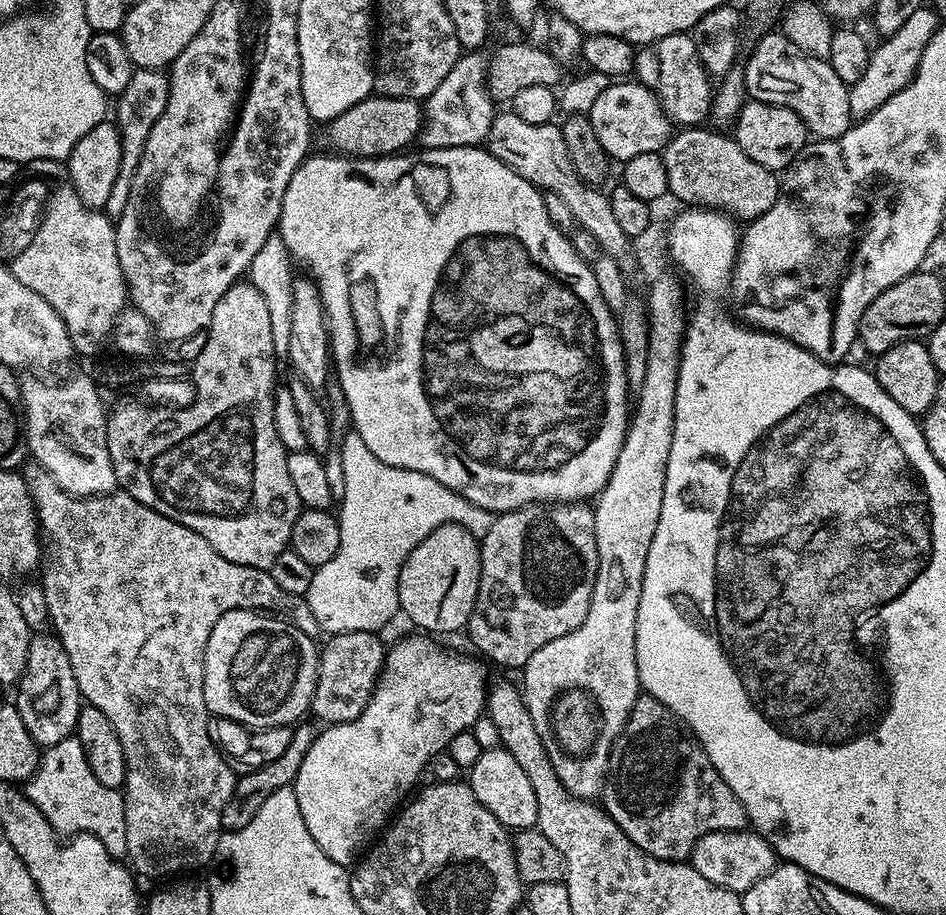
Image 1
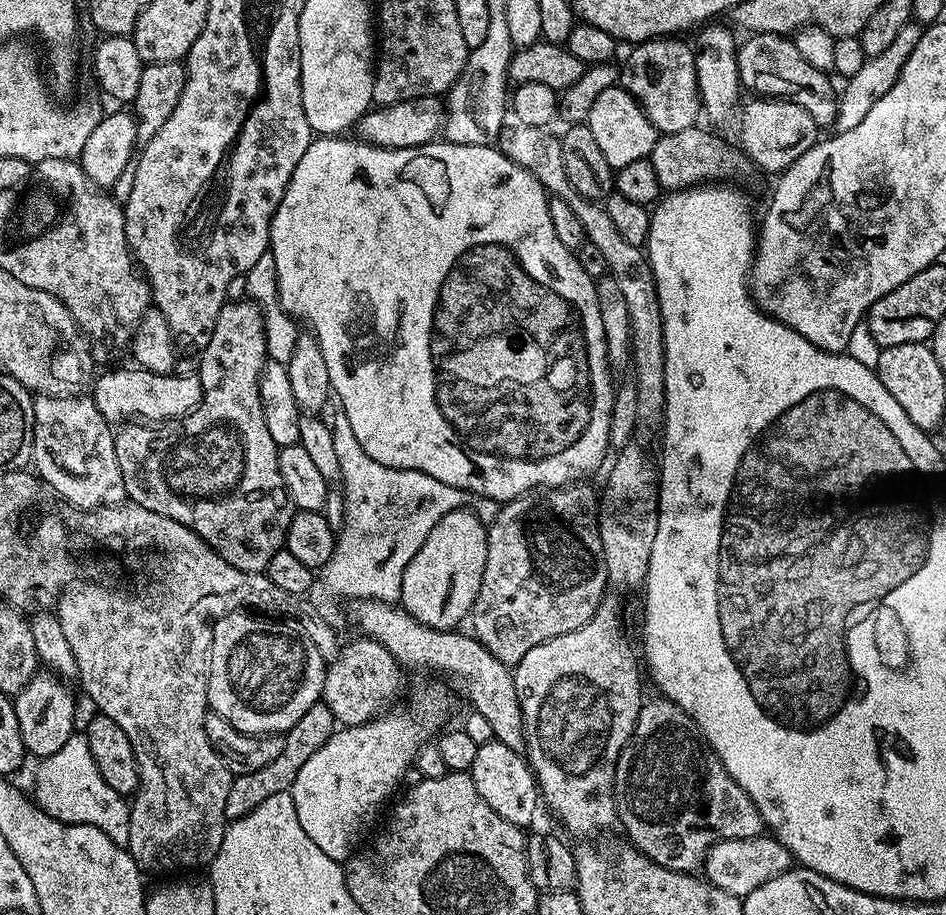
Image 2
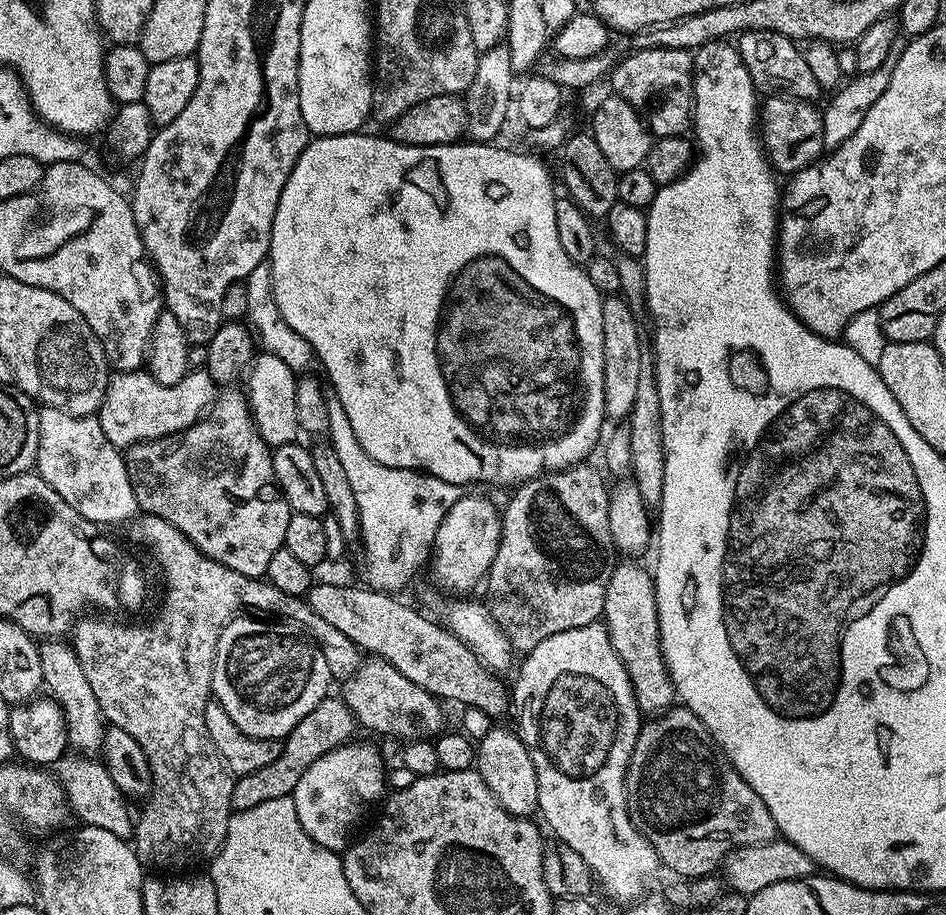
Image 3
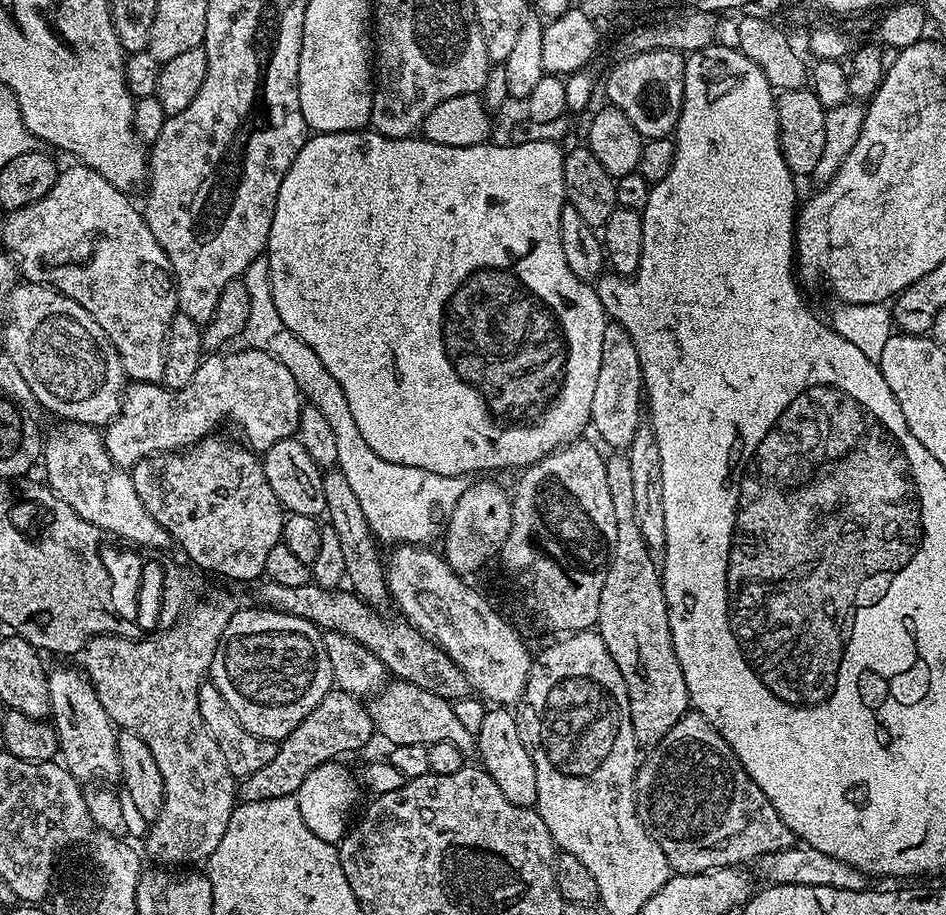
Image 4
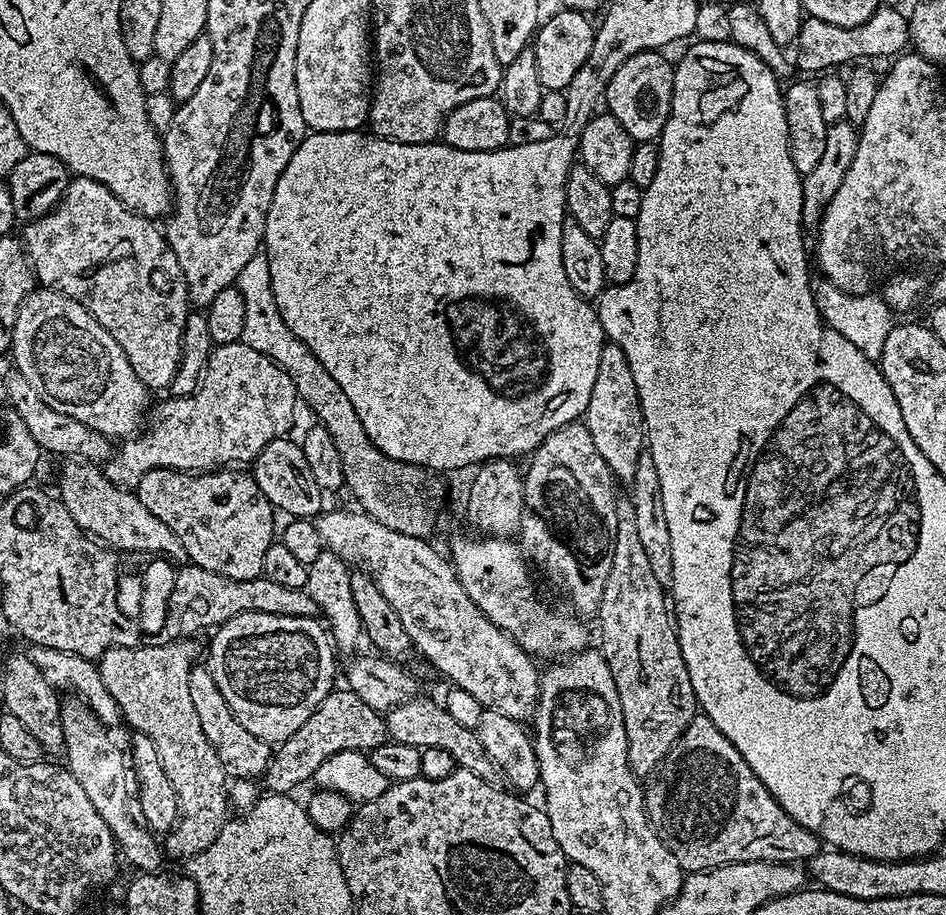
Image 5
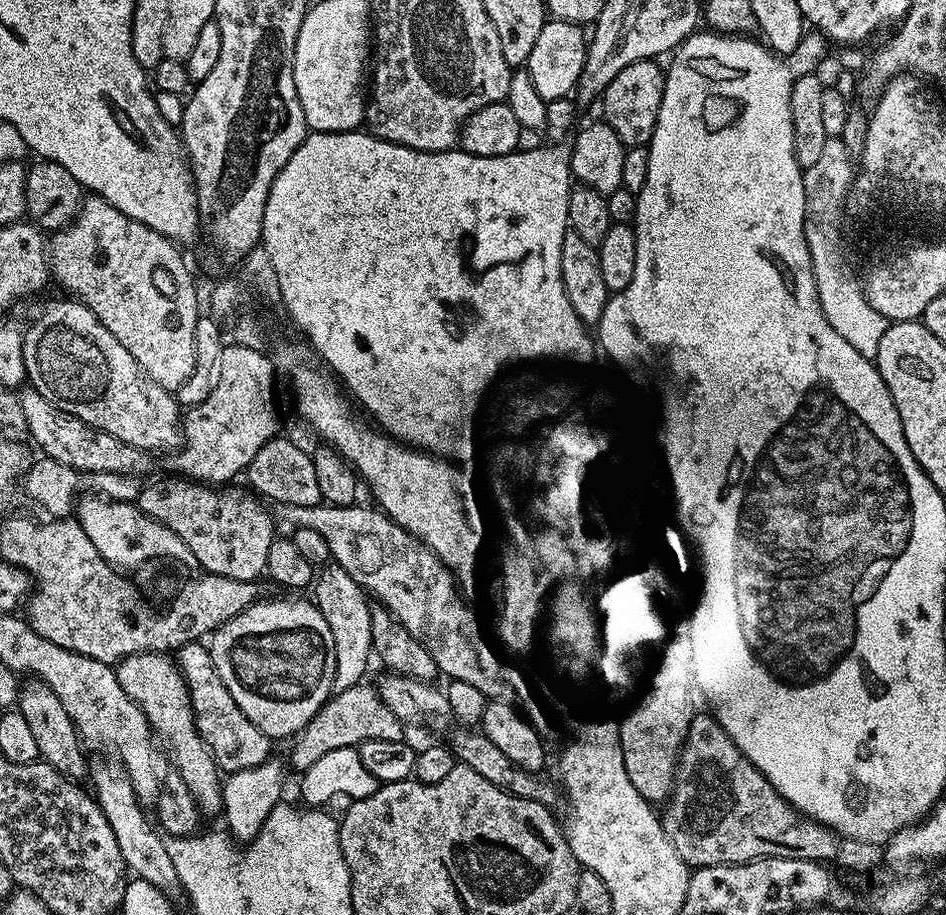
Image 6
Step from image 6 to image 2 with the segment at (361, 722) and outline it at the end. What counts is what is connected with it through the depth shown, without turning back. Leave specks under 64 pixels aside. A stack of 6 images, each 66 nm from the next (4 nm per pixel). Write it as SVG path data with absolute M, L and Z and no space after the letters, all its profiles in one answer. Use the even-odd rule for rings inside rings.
M321 702L310 706L310 710L306 710L306 714L302 714L302 718L298 718L298 722L294 722L292 729L283 733L282 754L278 754L278 758L274 758L274 762L262 766L262 770L241 772L233 775L230 794L226 794L225 821L240 820L246 814L250 814L250 810L254 810L254 806L262 806L262 802L266 802L266 798L271 798L273 794L282 794L289 791L294 778L298 778L298 770L302 770L302 765L316 751L322 750L322 746L332 737L337 728L338 725L334 714L330 712L324 703Z

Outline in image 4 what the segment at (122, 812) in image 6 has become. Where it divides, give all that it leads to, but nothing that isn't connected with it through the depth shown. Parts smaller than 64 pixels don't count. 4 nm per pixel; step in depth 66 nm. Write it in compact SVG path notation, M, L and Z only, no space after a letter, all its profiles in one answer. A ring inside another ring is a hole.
M79 667L52 668L48 673L50 690L50 723L56 729L60 743L59 759L74 779L79 782L113 782L120 779L118 766L118 729L106 714L98 694L87 675Z

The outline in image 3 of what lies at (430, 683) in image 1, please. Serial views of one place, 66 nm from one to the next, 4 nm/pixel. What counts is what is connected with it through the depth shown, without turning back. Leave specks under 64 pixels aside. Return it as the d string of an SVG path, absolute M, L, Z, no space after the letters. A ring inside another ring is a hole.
M349 742L341 748L330 750L330 754L322 754L322 758L318 758L318 762L302 774L302 779L291 794L302 830L306 830L318 846L337 854L348 847L353 835L352 827L363 818L368 804L376 799L379 801L386 792L383 758L370 745L356 743Z

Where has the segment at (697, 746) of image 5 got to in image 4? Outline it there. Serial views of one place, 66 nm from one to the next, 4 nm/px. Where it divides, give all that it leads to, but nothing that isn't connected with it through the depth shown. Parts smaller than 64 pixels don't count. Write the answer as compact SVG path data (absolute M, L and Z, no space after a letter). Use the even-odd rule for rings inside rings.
M695 710L688 711L678 723L670 726L668 733L649 752L652 753L645 760L643 757L639 761L636 770L636 809L638 810L638 818L642 822L642 826L652 835L654 842L658 842L658 846L662 846L662 854L666 854L669 869L673 873L689 876L695 872L705 872L711 868L744 866L747 860L755 862L760 859L762 854L774 854L778 850L786 850L793 847L794 837L790 826L786 826L786 822L782 822L782 818L778 818L778 810L774 810L770 798L766 798L766 794L762 794L762 790L758 790L758 782L754 782L754 778L750 778L750 774L746 774L746 770L742 766L742 762L738 762L734 750L730 750L728 743L717 734L714 726L701 712Z

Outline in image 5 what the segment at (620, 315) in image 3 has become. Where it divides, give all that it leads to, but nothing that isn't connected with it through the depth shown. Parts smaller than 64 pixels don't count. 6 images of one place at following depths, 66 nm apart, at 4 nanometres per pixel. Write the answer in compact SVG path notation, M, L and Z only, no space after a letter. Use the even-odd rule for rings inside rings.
M611 342L605 343L602 358L598 358L598 375L594 377L594 390L590 390L590 402L586 406L582 422L590 430L590 438L594 438L594 446L598 446L598 454L602 454L606 466L610 466L613 477L617 481L632 481L638 458L646 450L644 415L638 398L638 386L634 386L634 373L630 370L630 362L626 360L626 354L620 347Z

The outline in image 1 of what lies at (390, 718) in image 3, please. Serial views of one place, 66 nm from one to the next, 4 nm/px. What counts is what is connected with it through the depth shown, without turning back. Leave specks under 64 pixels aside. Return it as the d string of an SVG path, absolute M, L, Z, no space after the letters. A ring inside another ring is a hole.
M337 632L328 645L319 649L320 665L316 689L312 695L311 715L325 720L325 725L345 724L356 720L366 710L384 668L386 644L374 632Z

